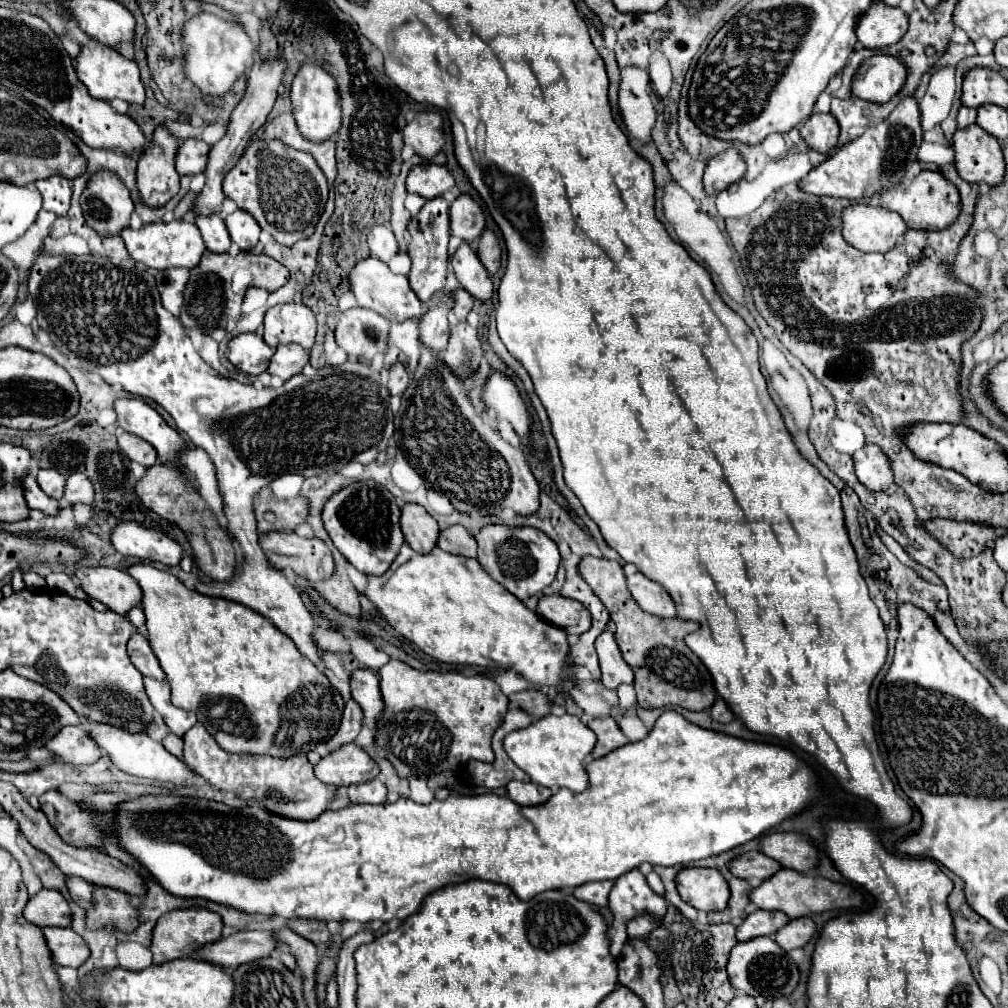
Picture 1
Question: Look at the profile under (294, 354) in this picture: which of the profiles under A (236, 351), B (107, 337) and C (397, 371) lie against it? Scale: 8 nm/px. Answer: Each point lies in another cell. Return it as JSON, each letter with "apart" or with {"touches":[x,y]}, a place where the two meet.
{"A":{"touches":[271,358]},"B":{"touches":[293,375]},"C":"apart"}

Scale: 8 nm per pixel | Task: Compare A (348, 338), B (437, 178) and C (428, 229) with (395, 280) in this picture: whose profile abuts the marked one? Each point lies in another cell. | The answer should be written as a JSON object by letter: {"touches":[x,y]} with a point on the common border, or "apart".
{"A":{"touches":[376,311]},"B":"apart","C":{"touches":[414,291]}}

